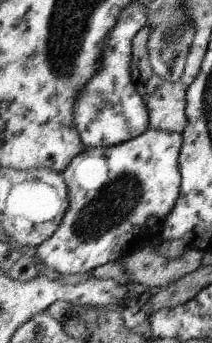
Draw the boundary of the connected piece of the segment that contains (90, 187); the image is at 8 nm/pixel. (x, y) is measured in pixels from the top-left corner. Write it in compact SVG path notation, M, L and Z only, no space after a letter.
M150 128L142 136L121 145L84 150L63 172L71 194L69 212L58 232L34 251L37 258L60 274L86 274L109 262L120 261L141 248L162 244L165 224L182 196L181 152L184 144L182 133Z

